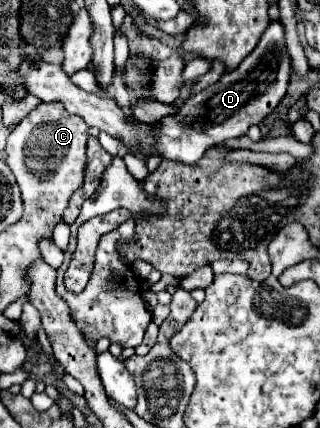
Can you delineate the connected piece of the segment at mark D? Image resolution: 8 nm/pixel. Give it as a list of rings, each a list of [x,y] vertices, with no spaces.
[[[270,22],[258,46],[246,56],[244,62],[240,62],[236,70],[224,74],[216,84],[208,86],[206,90],[190,96],[174,114],[164,116],[156,124],[138,120],[130,122],[124,110],[116,104],[116,100],[112,100],[110,96],[100,98],[96,94],[84,92],[76,84],[72,84],[70,76],[56,64],[48,64],[44,60],[22,60],[18,76],[24,82],[26,94],[32,94],[42,102],[62,102],[70,114],[82,116],[88,126],[94,126],[114,138],[120,138],[130,150],[130,154],[134,148],[140,148],[146,158],[158,156],[162,160],[194,164],[202,158],[208,148],[228,138],[244,136],[252,124],[260,124],[280,104],[292,76],[292,64],[286,50],[286,32],[282,22]]]

